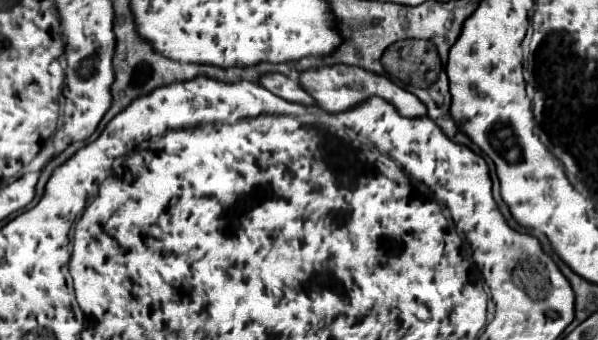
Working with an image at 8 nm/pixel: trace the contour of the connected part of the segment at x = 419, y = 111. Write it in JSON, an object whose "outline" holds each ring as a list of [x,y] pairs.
{"outline":[[[329,66],[329,68],[321,68],[321,70],[309,70],[309,72],[303,72],[299,76],[299,84],[315,98],[315,102],[327,110],[327,112],[343,112],[343,110],[351,110],[355,108],[357,104],[361,104],[363,100],[371,98],[371,96],[381,96],[385,98],[387,102],[391,102],[397,112],[405,118],[423,118],[427,114],[427,108],[425,104],[411,92],[395,86],[389,78],[385,76],[377,76],[377,74],[371,74],[367,70],[359,70],[359,68],[353,68],[353,66]]]}

